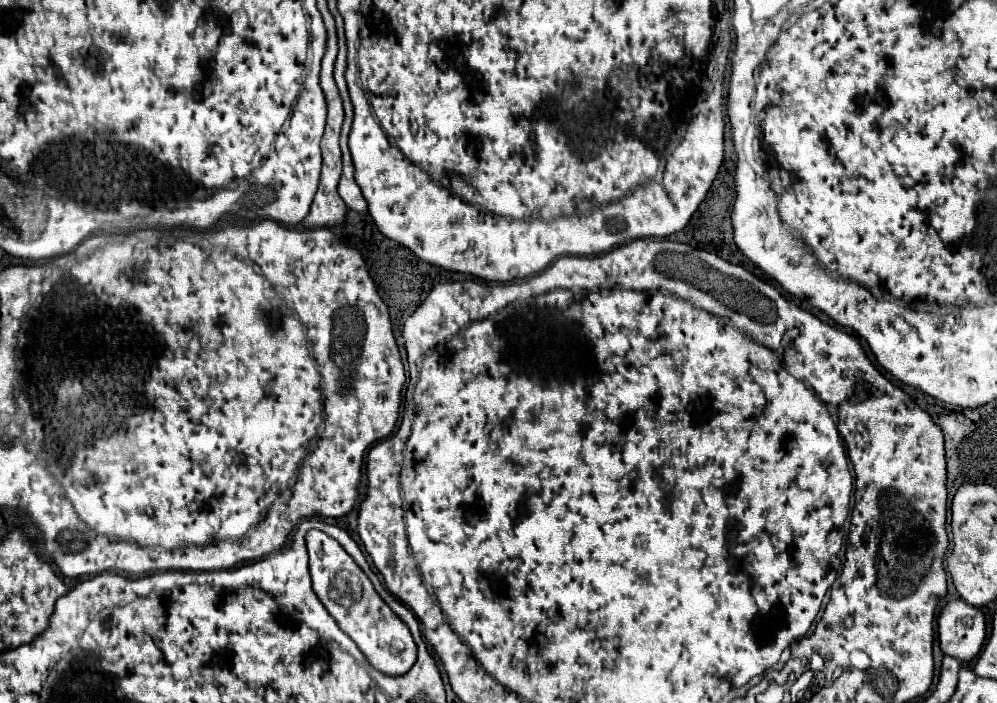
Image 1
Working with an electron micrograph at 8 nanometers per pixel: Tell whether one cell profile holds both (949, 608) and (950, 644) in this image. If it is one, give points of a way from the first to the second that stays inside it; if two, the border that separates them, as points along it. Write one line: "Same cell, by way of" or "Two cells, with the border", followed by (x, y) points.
Same cell, by way of (945, 647)

